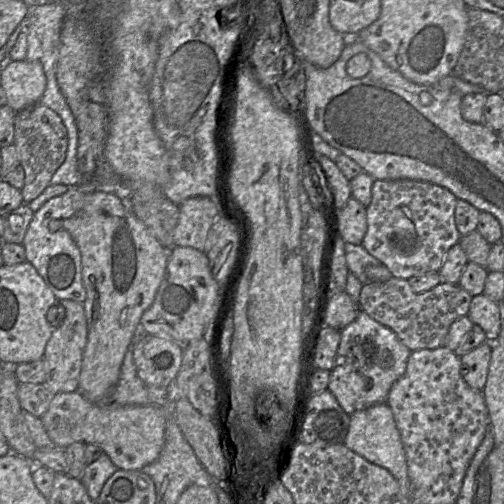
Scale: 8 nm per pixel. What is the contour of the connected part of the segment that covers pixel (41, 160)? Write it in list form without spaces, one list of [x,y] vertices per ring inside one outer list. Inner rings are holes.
[[[37,103],[16,112],[13,144],[25,173],[21,193],[24,203],[27,204],[37,198],[50,185],[53,175],[65,161],[68,133],[61,117],[55,111]]]

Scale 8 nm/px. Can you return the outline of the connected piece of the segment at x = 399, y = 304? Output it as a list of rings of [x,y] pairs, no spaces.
[[[391,277],[387,281],[364,283],[358,305],[372,319],[391,329],[412,352],[444,346],[451,324],[468,315],[472,298],[459,284],[441,282],[426,292],[415,293],[407,279]]]

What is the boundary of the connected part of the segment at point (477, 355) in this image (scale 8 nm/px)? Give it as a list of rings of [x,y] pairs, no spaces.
[[[486,340],[475,349],[460,356],[461,375],[474,390],[482,392],[488,376],[493,343]]]

